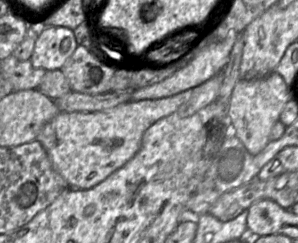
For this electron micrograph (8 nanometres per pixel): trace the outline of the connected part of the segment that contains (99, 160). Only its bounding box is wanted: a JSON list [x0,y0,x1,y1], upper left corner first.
[36,67,225,189]

